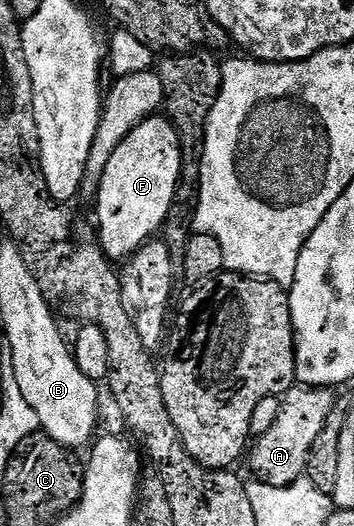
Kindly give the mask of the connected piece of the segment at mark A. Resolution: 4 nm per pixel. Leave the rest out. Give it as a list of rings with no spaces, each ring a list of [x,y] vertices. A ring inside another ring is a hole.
[[[296,384],[282,395],[281,412],[273,423],[273,428],[254,439],[245,458],[255,473],[252,475],[258,481],[274,486],[288,486],[306,475],[313,440],[317,440],[321,428],[325,428],[325,420],[329,420],[329,412],[333,412],[337,401],[335,394],[336,391],[331,388]]]

